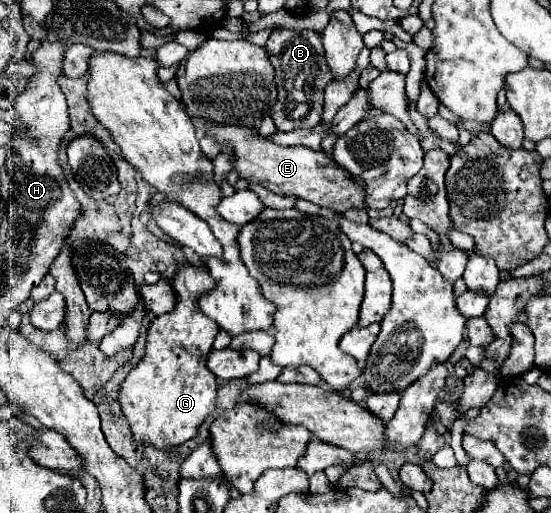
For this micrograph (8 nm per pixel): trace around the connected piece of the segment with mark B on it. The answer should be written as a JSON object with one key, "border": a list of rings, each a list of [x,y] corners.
{"border":[[[273,29],[267,39],[267,53],[275,67],[277,103],[271,107],[271,117],[279,131],[311,129],[323,115],[323,89],[331,73],[325,63],[321,35],[317,31],[289,31]]]}

